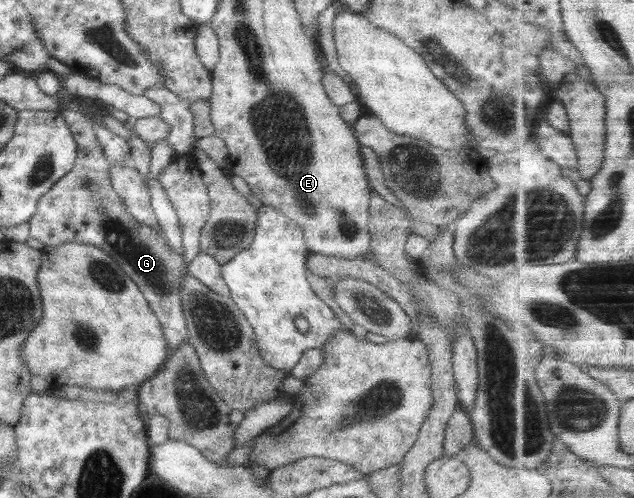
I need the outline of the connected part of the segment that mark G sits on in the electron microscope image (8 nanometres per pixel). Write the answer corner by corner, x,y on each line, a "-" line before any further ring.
63,109
61,116
63,116
77,143
75,164
65,176
61,177
43,196
39,197
36,211
28,222
30,224
30,238
37,238
44,245
57,246
66,242
79,242
81,244
92,244
105,250
121,266
125,274
137,284
137,288
141,290
145,301
149,302
155,317
163,326
168,349
175,350
177,346
181,346
181,342
188,341
185,316
183,316
183,308
181,308
182,276
184,276
186,270
188,271
188,263
184,261
183,256
171,248
165,237
160,237
153,229
150,229
150,226
137,222
128,213
121,197
112,187
110,181
112,164
105,156
102,146
95,136
94,123
91,118
71,109

